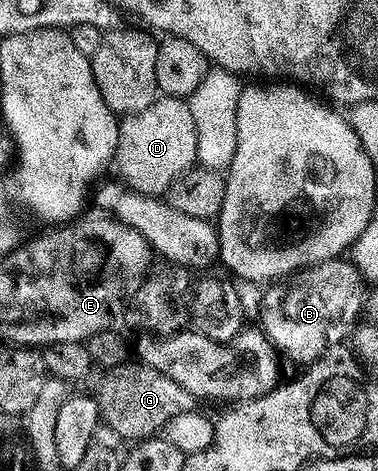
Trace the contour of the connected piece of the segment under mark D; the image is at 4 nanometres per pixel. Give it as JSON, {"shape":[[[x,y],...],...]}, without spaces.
{"shape":[[[160,95],[146,111],[129,113],[120,121],[114,165],[120,168],[119,176],[128,188],[147,197],[163,198],[176,178],[197,164],[197,151],[198,131],[187,100]]]}

